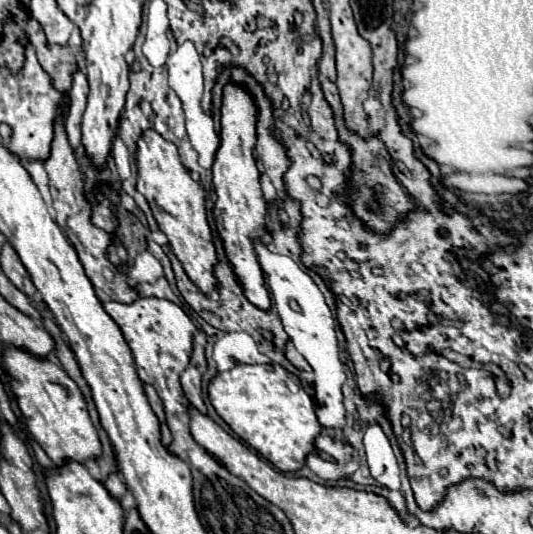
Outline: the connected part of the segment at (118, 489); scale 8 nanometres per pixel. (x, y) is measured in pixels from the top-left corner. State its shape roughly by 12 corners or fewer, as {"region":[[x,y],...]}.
{"region":[[119,472],[107,476],[105,488],[121,498],[127,492]]}

